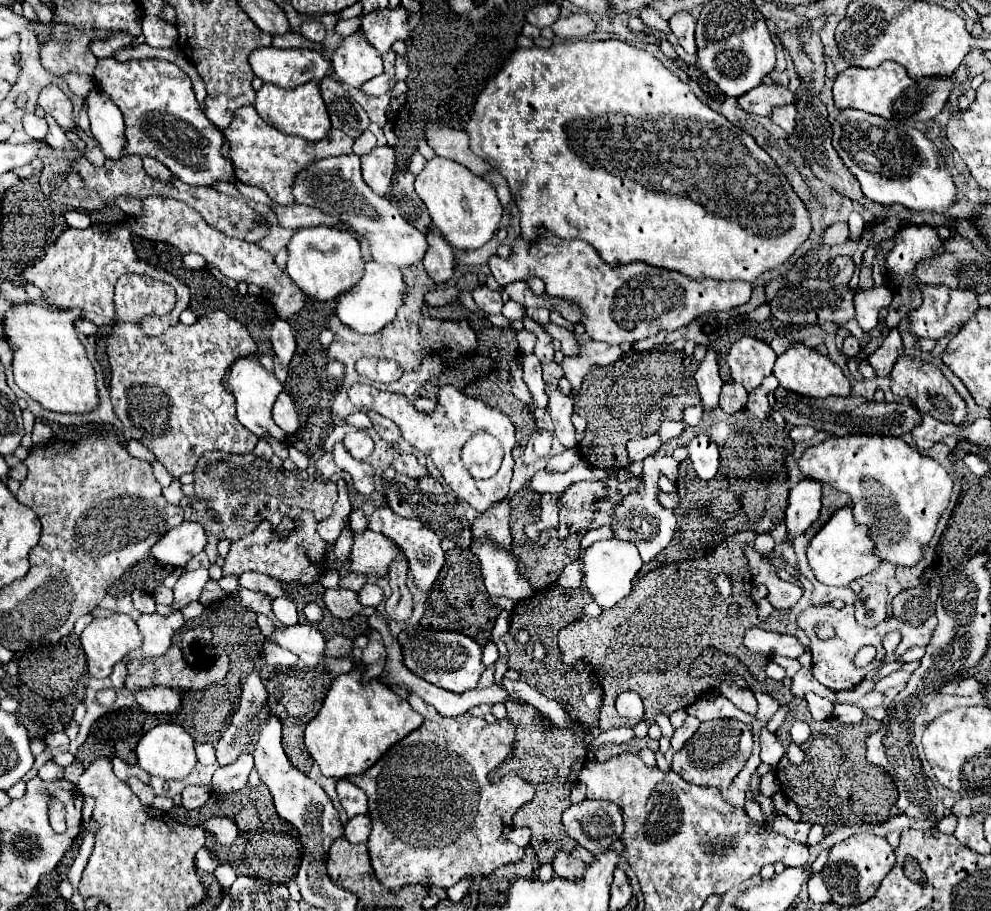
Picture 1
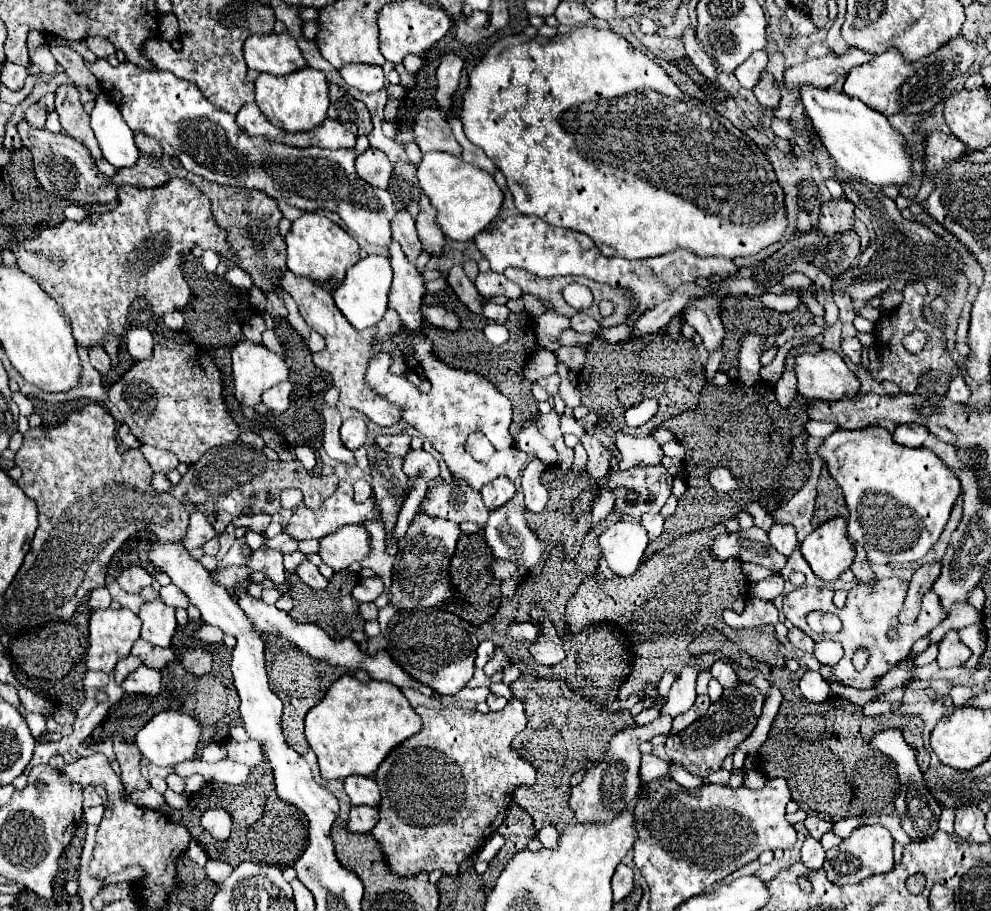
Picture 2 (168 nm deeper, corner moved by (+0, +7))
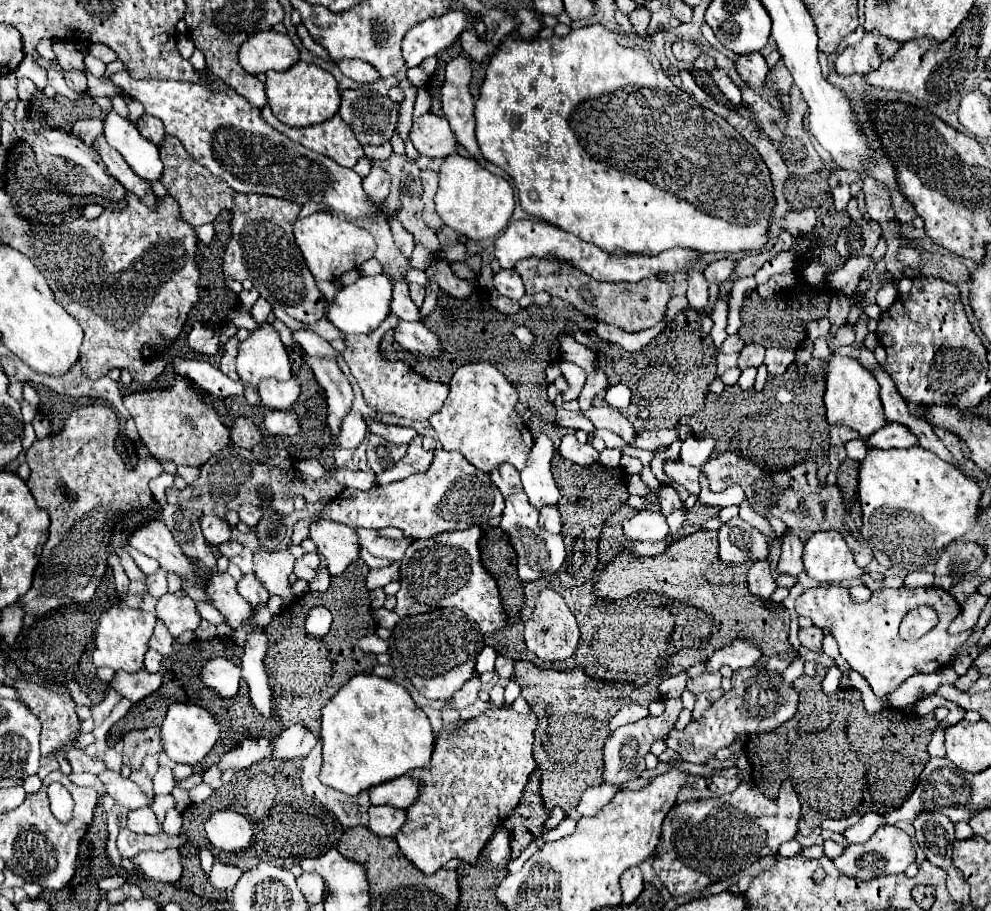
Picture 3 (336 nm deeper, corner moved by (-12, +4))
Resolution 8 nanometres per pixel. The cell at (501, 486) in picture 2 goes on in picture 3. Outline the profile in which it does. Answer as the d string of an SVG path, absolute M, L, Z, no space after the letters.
M500 465L496 471L492 471L490 475L492 483L502 491L504 499L512 493L518 493L522 491L522 481L520 481L520 473L512 467L512 465Z

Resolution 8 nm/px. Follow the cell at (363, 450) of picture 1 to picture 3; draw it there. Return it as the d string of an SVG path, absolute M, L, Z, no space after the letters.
M350 411L344 417L342 423L342 431L340 431L340 445L344 449L358 449L362 445L362 441L368 435L368 425L364 421L364 417L358 411Z

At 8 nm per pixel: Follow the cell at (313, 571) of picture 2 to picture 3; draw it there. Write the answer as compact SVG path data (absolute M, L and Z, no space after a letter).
M306 553L302 559L296 561L296 567L294 567L294 575L298 579L306 579L306 581L312 581L316 579L316 571L320 569L320 557L316 553Z

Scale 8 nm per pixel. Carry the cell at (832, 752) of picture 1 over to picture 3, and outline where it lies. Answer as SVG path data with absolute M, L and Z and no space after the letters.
M838 689L830 697L816 697L804 701L792 719L780 725L776 731L750 735L746 741L746 751L754 753L752 757L752 781L760 791L764 785L778 783L778 779L788 779L802 803L802 817L798 823L800 835L810 835L814 827L820 827L824 819L844 819L854 813L862 815L862 805L874 813L888 813L900 807L916 787L916 779L922 773L924 765L930 761L926 751L930 735L938 719L934 715L918 717L908 711L894 707L884 709L878 715L868 715L860 691L856 689Z

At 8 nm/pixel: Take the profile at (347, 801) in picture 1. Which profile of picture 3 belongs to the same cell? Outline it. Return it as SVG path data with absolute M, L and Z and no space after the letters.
M402 775L392 781L370 787L368 795L370 795L372 805L390 805L390 807L406 809L408 805L414 803L418 789L420 785L414 779L410 779L410 775Z

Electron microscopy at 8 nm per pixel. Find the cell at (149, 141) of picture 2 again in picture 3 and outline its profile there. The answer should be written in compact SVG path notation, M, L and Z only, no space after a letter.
M142 115L140 121L136 123L138 131L142 133L142 137L150 139L154 145L162 145L164 143L164 125L160 123L160 119L150 117L150 115Z

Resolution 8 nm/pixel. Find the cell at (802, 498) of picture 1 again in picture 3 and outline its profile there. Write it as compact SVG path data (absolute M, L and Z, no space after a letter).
M784 533L782 535L782 555L780 555L780 571L782 573L788 573L788 575L798 575L804 571L802 567L802 549L804 549L804 543L798 535L794 533Z

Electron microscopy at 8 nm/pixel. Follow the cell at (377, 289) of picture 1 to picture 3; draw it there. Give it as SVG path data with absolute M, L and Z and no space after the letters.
M386 273L366 277L362 275L356 283L344 287L334 297L334 303L328 305L328 319L334 327L338 327L346 335L366 335L372 333L388 315L392 301L392 281Z

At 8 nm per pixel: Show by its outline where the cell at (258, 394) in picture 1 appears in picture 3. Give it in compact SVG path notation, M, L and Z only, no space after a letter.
M264 323L240 343L236 365L240 381L254 391L258 391L258 385L264 379L284 381L292 377L288 351L280 341L278 331L270 323Z

